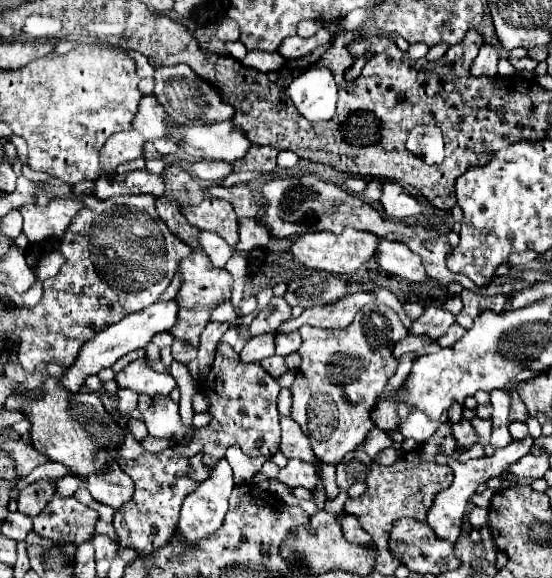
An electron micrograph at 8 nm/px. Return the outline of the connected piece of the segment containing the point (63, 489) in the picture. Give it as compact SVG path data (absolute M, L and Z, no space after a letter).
M65 475L63 479L59 479L57 481L57 487L55 487L55 493L59 493L59 495L63 495L63 497L71 497L81 485L83 485L83 477L79 477L79 475Z

